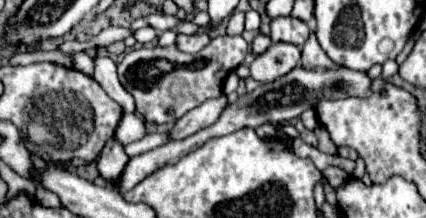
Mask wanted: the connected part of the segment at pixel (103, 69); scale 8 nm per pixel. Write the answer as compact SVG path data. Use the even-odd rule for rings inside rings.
M97 54L95 56L95 70L93 70L93 78L103 86L103 90L123 106L125 112L135 112L135 100L133 96L121 86L119 78L117 78L117 66L109 56Z

